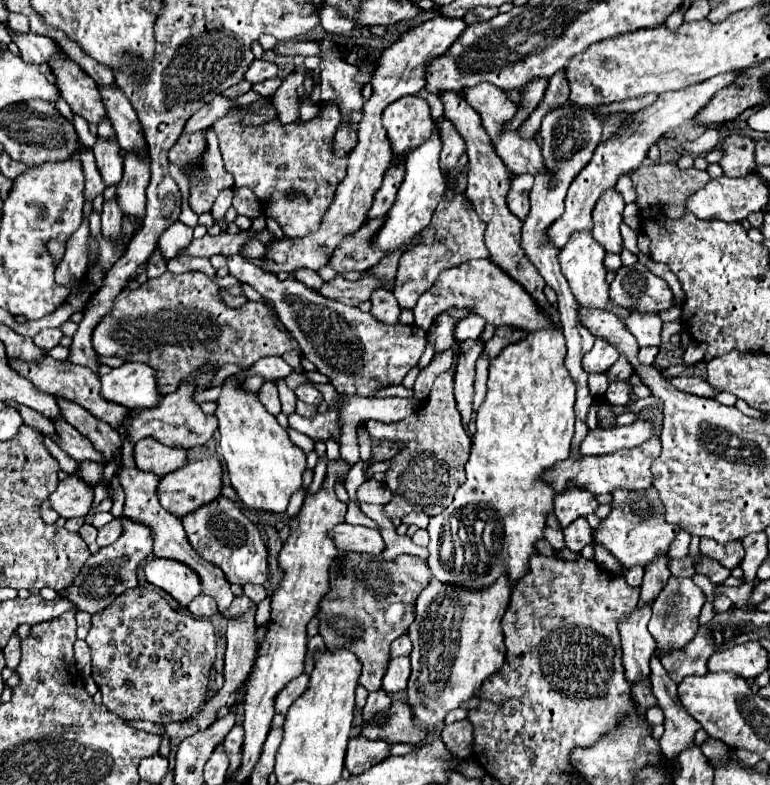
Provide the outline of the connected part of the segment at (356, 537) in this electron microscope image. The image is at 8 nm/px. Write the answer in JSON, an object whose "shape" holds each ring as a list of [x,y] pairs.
{"shape":[[[338,524],[328,532],[338,550],[360,552],[360,554],[380,554],[384,550],[384,540],[378,530],[366,526]]]}

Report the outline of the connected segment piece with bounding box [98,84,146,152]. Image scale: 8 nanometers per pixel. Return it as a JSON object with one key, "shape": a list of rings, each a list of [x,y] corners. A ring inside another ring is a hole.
{"shape":[[[114,84],[114,86],[98,86],[102,104],[106,108],[106,116],[112,122],[112,128],[116,132],[118,144],[124,150],[134,150],[134,152],[144,152],[144,134],[140,132],[140,122],[138,116],[130,104],[130,100],[124,96],[124,92]]]}

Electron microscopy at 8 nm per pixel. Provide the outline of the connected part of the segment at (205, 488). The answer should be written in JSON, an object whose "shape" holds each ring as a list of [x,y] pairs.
{"shape":[[[204,458],[198,462],[188,462],[184,468],[164,476],[164,480],[160,480],[160,488],[158,488],[158,496],[160,496],[160,504],[176,514],[178,518],[184,516],[184,512],[192,512],[192,508],[200,508],[202,504],[212,502],[214,498],[220,496],[222,492],[222,464],[218,458]]]}

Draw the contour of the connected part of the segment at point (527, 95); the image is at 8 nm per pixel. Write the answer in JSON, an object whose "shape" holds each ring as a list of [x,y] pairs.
{"shape":[[[532,80],[532,84],[528,84],[528,88],[524,88],[524,98],[518,108],[516,120],[512,120],[512,128],[520,128],[522,120],[526,120],[528,114],[540,104],[546,86],[548,86],[548,80]]]}

